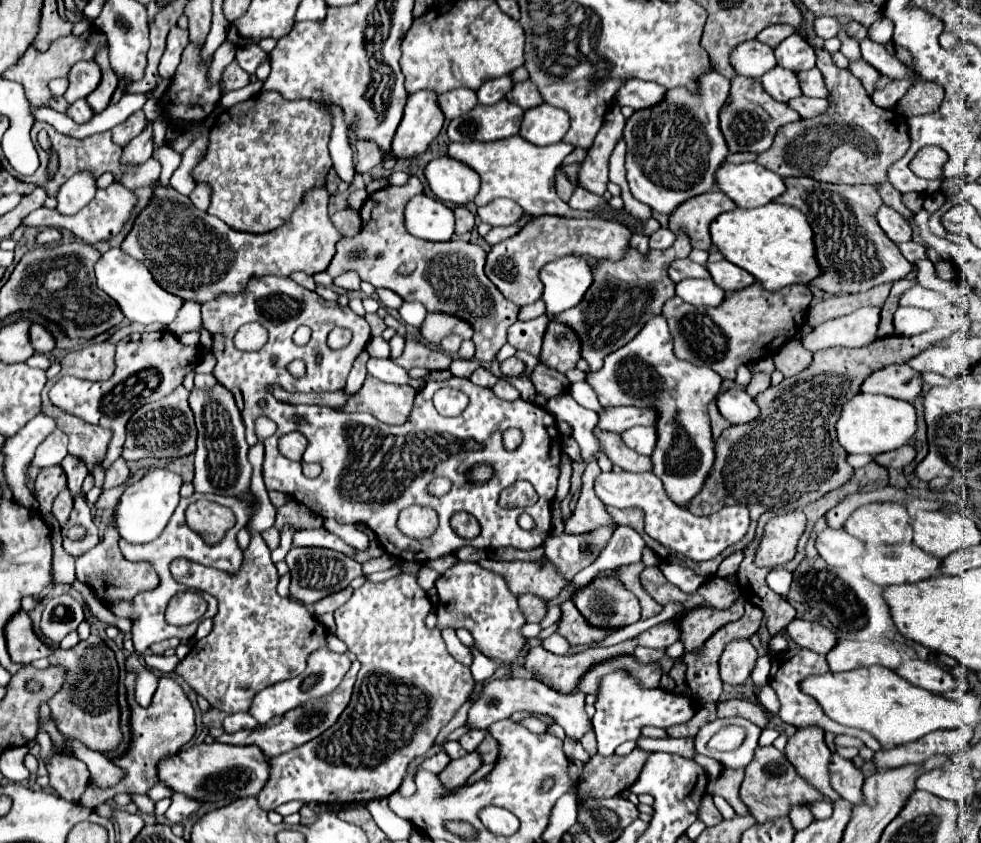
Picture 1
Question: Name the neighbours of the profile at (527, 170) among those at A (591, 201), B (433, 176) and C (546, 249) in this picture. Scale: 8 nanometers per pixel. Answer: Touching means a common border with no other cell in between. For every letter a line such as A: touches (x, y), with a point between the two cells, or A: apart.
A: touches (574, 209)
B: touches (473, 170)
C: touches (558, 215)

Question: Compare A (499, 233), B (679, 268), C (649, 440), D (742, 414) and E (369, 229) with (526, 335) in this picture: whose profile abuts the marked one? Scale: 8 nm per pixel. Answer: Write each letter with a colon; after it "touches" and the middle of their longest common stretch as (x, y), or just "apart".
A: apart
B: apart
C: apart
D: apart
E: touches (508, 328)

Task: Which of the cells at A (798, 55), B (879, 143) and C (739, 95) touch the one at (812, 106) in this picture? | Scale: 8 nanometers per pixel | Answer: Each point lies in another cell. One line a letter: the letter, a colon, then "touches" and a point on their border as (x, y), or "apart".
A: apart
B: touches (819, 115)
C: touches (794, 110)

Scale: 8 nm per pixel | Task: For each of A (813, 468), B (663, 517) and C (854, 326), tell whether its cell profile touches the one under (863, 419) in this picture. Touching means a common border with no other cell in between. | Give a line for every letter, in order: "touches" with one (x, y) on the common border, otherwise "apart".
A: touches (837, 421)
B: apart
C: apart

